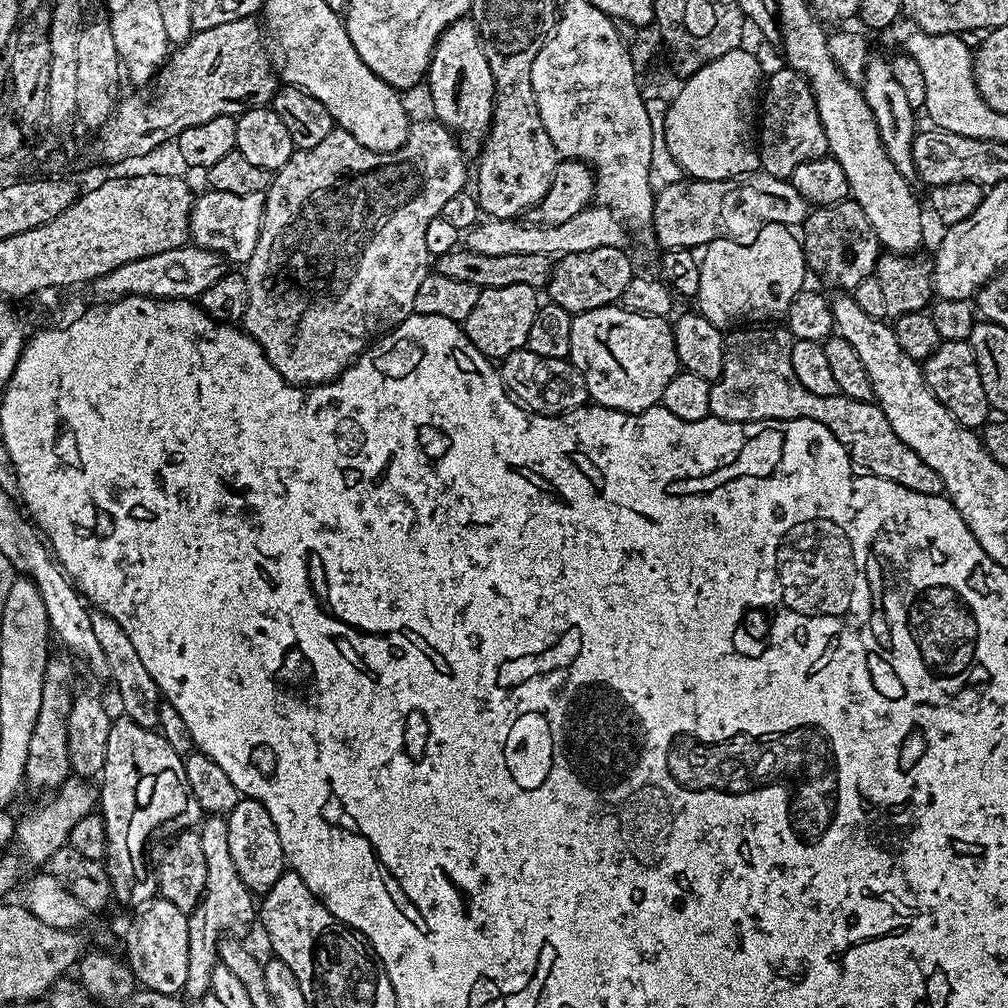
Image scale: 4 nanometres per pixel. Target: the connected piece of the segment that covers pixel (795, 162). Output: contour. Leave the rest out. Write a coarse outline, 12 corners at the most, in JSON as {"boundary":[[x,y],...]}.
{"boundary":[[780,66],[763,85],[762,171],[829,155],[812,87]]}

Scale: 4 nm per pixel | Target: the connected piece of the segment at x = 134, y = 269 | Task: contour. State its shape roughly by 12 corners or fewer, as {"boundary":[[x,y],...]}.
{"boundary":[[189,242],[91,281],[100,298],[199,298],[224,257]]}

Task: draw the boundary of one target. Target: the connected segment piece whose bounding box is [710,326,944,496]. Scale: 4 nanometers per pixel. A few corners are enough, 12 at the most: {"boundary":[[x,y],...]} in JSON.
{"boundary":[[793,335],[724,338],[710,413],[730,422],[813,420],[857,469],[938,496],[942,478],[880,405],[810,394]]}

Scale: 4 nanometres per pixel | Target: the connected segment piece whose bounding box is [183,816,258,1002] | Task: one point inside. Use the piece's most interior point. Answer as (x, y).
(226, 910)

